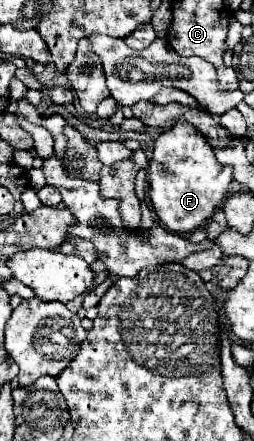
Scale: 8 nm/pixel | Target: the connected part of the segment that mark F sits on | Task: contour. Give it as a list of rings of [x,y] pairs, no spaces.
[[[178,120],[162,132],[154,142],[152,160],[148,166],[148,198],[158,214],[158,220],[172,232],[188,234],[204,224],[226,198],[232,182],[232,166],[222,166],[208,140],[200,136],[192,124]]]

